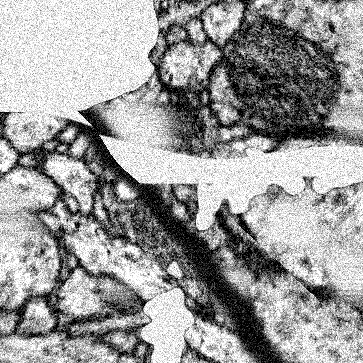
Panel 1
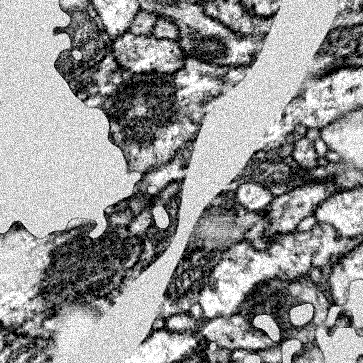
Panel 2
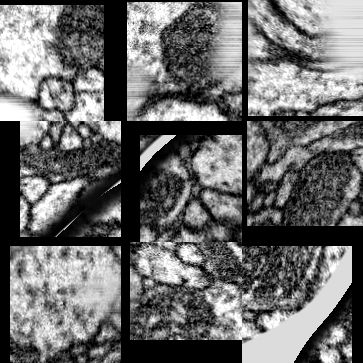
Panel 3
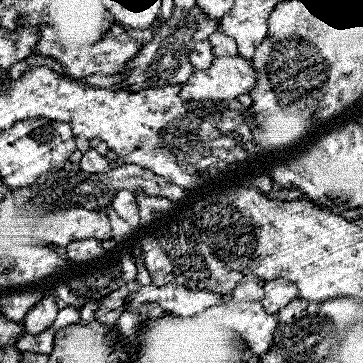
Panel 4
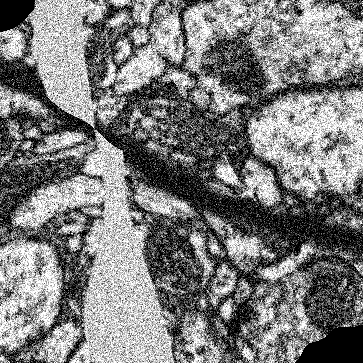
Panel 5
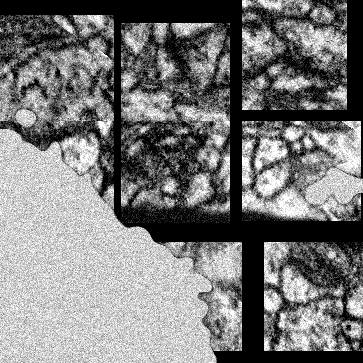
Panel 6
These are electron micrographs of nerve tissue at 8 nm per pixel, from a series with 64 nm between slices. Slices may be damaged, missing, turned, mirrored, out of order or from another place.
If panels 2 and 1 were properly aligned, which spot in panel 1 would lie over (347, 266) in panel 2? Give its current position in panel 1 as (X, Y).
(40, 240)

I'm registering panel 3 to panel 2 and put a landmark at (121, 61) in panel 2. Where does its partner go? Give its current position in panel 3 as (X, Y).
(145, 274)

